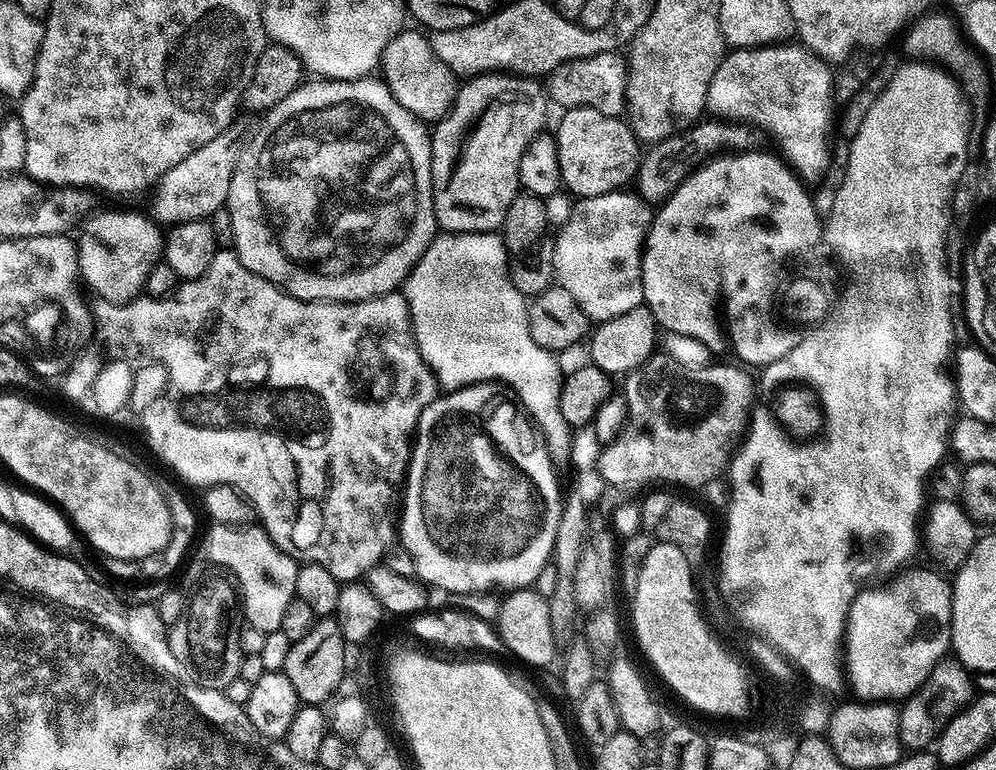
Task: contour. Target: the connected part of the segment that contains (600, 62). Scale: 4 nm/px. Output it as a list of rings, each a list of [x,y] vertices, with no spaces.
[[[620,52],[594,54],[589,60],[566,62],[546,77],[549,101],[560,110],[593,108],[607,116],[625,115],[628,107],[628,61]]]

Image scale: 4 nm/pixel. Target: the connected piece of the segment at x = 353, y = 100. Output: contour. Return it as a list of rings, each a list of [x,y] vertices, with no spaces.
[[[323,78],[313,79],[313,84],[309,82],[301,83],[286,98],[282,98],[282,102],[278,102],[263,117],[264,125],[261,123],[257,127],[252,141],[246,146],[246,150],[242,154],[242,158],[238,162],[237,168],[234,170],[233,178],[230,179],[229,196],[227,201],[227,209],[230,214],[230,222],[233,224],[233,240],[234,251],[236,257],[242,262],[242,266],[246,266],[246,270],[250,270],[254,274],[258,274],[262,278],[266,278],[277,288],[284,289],[294,298],[299,300],[334,300],[337,302],[351,302],[354,300],[369,300],[375,296],[384,296],[387,292],[397,291],[408,279],[408,273],[412,271],[412,267],[422,258],[422,254],[432,245],[434,237],[438,232],[436,215],[434,214],[434,202],[432,201],[432,141],[430,139],[429,129],[426,127],[425,121],[419,120],[414,114],[410,114],[410,110],[406,110],[406,106],[402,106],[394,98],[394,94],[388,89],[387,84],[380,78],[361,78],[358,80],[326,80]]]

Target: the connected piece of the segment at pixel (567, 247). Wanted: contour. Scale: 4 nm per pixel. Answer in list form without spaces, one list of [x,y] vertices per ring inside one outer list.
[[[617,190],[577,199],[572,208],[572,217],[565,222],[560,236],[555,237],[554,262],[559,287],[570,290],[574,302],[582,306],[582,310],[592,322],[618,318],[618,314],[626,314],[644,304],[640,257],[644,240],[648,236],[648,228],[652,225],[654,208],[643,196],[635,191],[628,191],[632,190]]]

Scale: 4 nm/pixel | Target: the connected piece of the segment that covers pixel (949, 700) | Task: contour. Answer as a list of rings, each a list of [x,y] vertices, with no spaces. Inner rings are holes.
[[[955,658],[939,660],[930,670],[930,678],[912,696],[899,705],[900,741],[908,750],[924,750],[929,747],[950,722],[974,699],[974,677]]]

